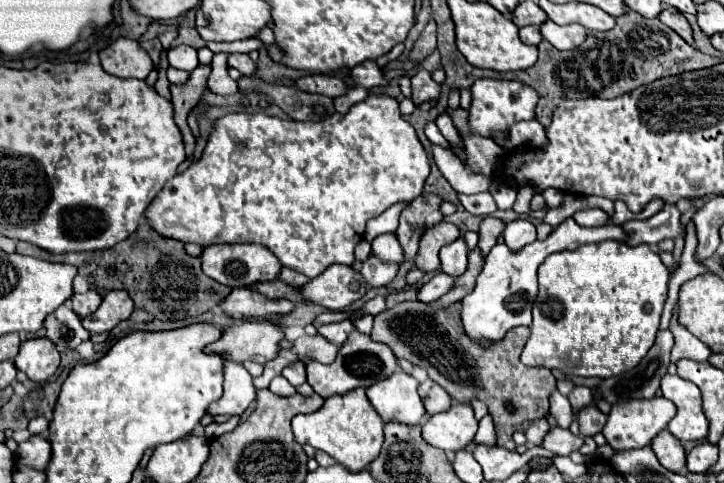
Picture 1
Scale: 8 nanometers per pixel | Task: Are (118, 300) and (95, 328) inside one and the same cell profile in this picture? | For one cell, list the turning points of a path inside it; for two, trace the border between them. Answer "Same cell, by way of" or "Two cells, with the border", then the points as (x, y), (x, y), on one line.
Same cell, by way of (103, 327)

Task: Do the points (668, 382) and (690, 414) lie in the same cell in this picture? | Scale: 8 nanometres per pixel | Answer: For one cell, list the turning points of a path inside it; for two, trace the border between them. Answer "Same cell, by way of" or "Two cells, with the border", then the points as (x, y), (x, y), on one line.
Same cell, by way of (681, 394)

